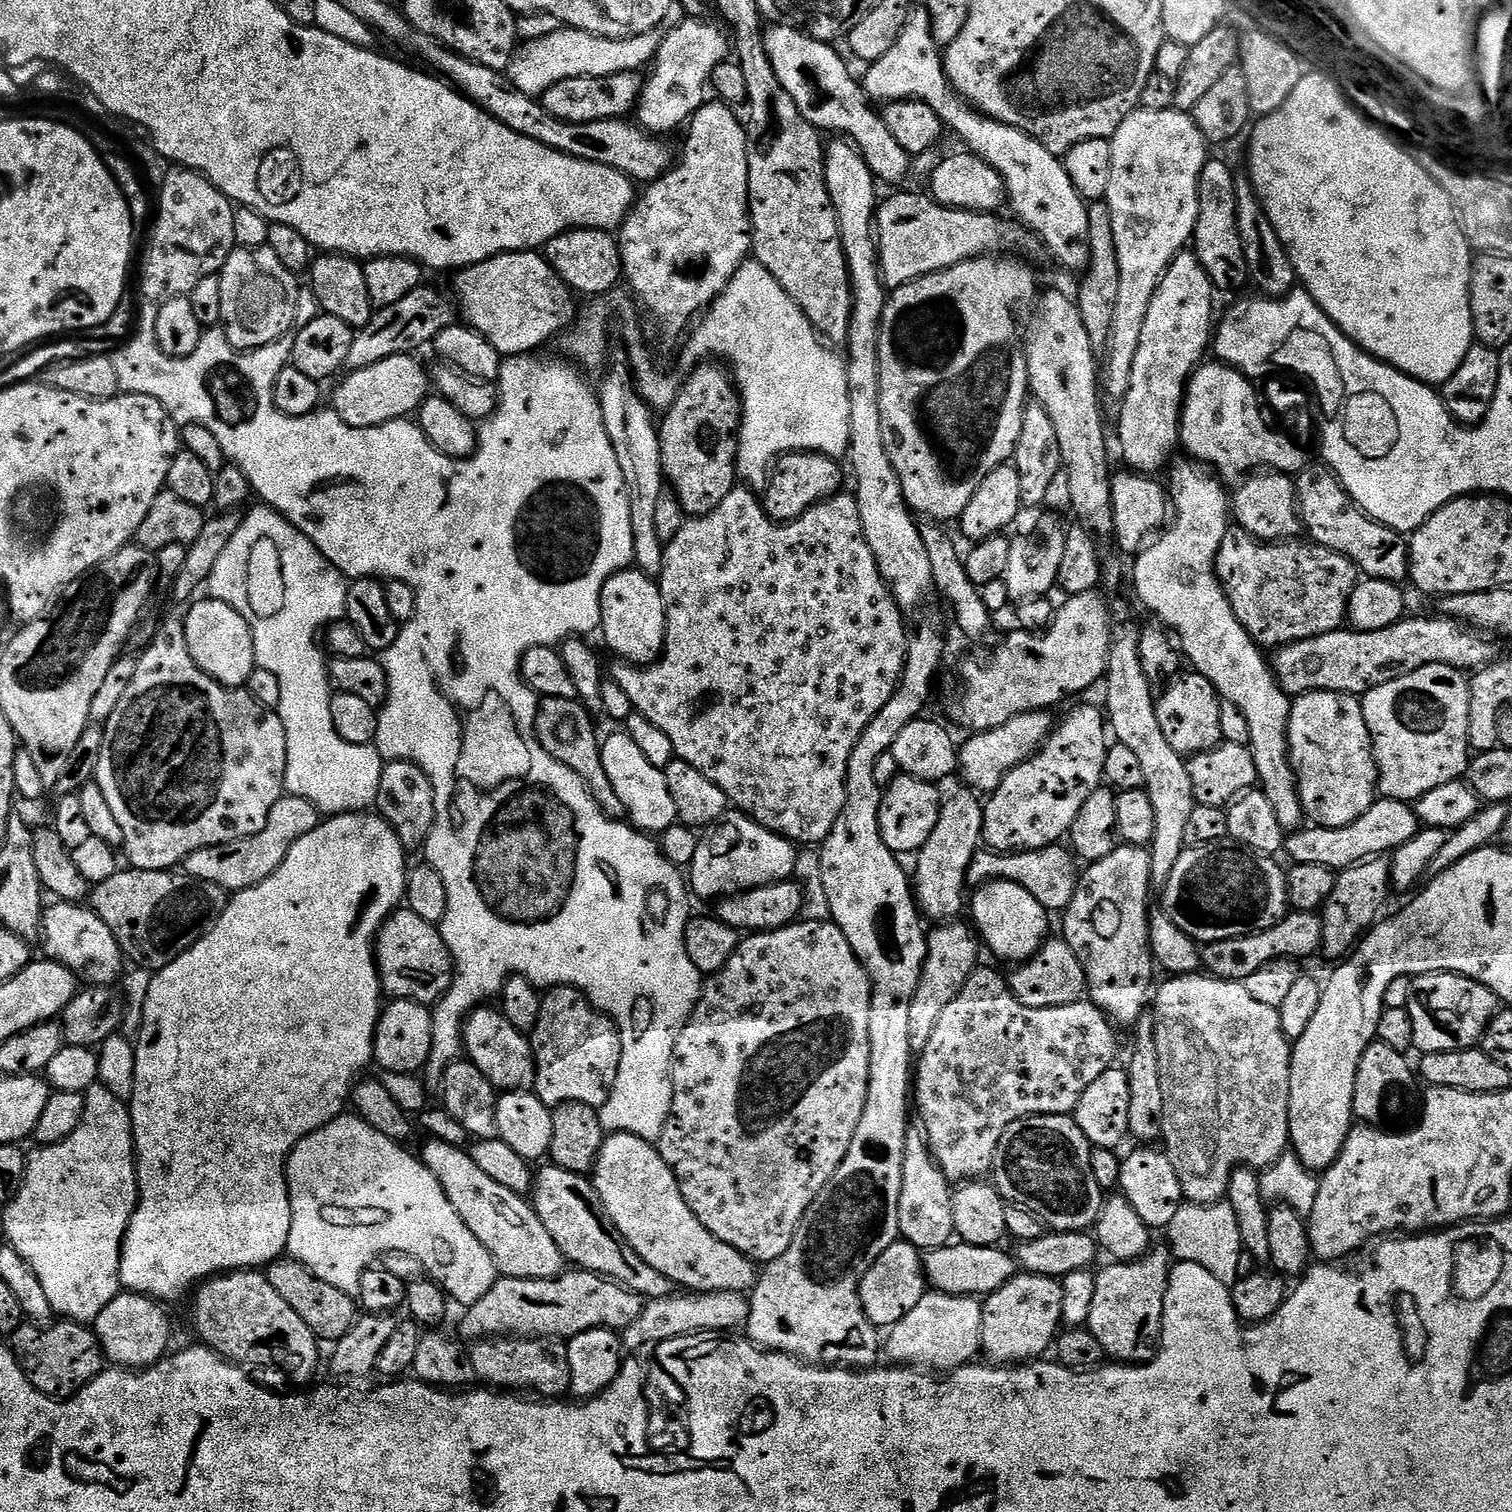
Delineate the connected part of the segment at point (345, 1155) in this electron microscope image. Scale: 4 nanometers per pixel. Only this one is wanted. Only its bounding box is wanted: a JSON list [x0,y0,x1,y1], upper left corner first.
[286,1114,498,1306]

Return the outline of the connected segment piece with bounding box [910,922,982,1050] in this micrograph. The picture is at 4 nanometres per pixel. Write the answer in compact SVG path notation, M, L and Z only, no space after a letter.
M940 922L936 928L927 933L928 953L924 959L924 969L918 982L918 990L914 994L914 1002L910 1002L910 1042L913 1049L926 1046L930 1034L934 1034L934 1026L938 1026L938 1018L942 1018L942 1010L954 1002L954 998L962 990L968 976L978 966L976 960L982 953L982 944L971 923Z

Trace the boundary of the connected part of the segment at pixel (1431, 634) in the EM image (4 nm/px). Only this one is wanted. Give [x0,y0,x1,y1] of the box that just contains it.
[1271,615,1501,698]

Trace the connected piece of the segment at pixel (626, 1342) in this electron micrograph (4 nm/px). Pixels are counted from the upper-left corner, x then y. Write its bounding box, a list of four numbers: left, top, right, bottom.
[622,1291,750,1350]

